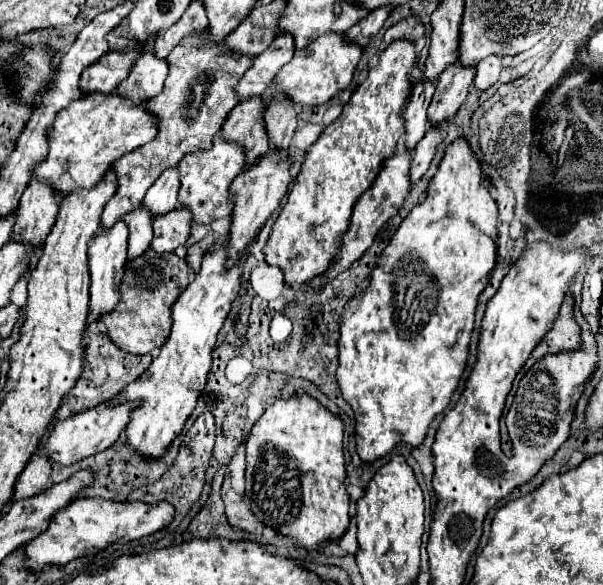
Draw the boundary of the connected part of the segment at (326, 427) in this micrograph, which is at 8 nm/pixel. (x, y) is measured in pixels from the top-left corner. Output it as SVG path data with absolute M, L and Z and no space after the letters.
M301 393L279 397L255 421L245 443L247 455L247 499L261 521L277 533L295 539L305 549L317 549L321 543L339 539L349 525L349 495L345 489L345 457L343 457L343 421L331 413L315 397Z

